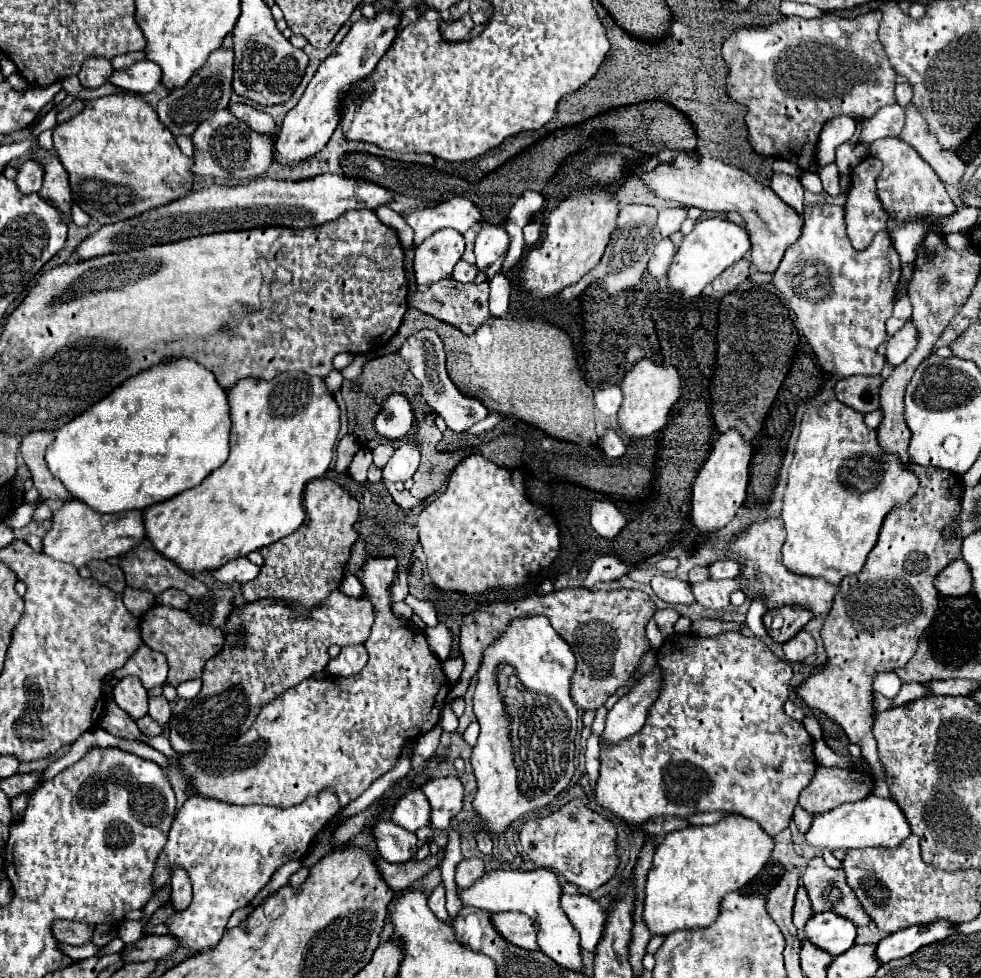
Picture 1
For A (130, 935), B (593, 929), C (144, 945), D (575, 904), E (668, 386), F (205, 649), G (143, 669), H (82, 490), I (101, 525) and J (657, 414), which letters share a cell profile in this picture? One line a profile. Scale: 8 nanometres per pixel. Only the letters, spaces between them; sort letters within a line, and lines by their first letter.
A
B D
C
E J
F
G
H
I

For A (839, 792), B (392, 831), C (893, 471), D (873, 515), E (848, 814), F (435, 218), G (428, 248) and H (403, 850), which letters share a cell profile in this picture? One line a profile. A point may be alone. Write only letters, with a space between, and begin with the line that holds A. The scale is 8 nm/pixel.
A
B H
C D
E
F
G

